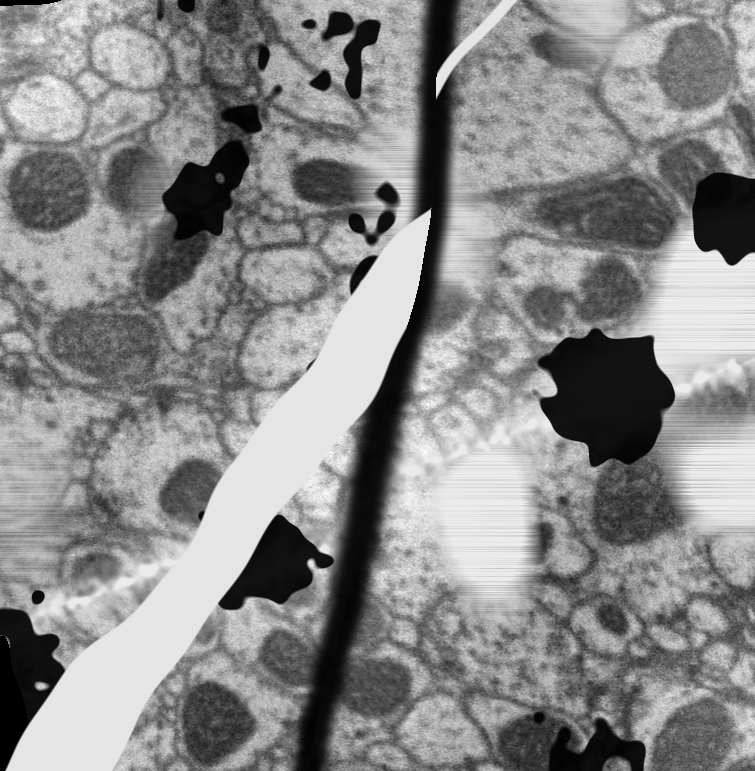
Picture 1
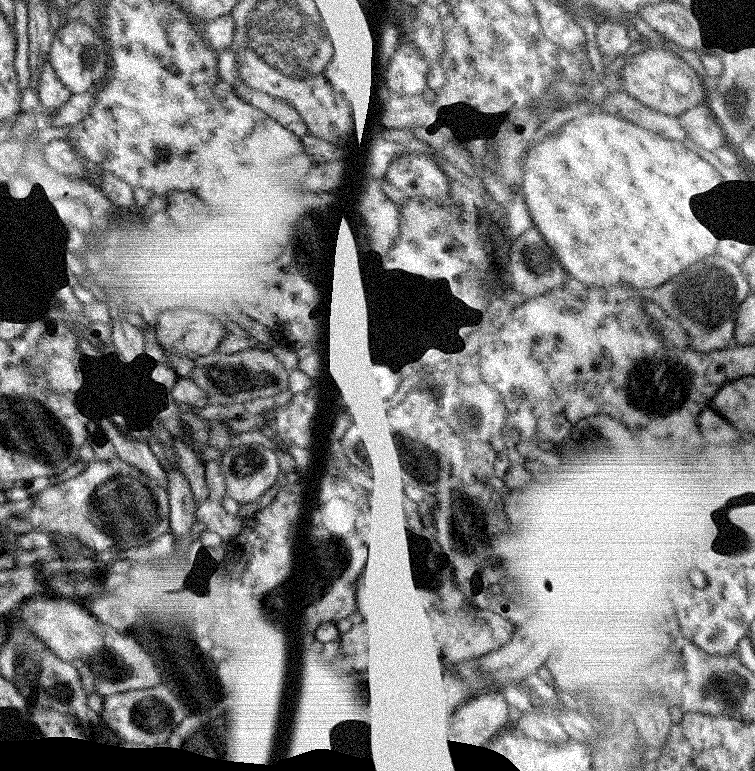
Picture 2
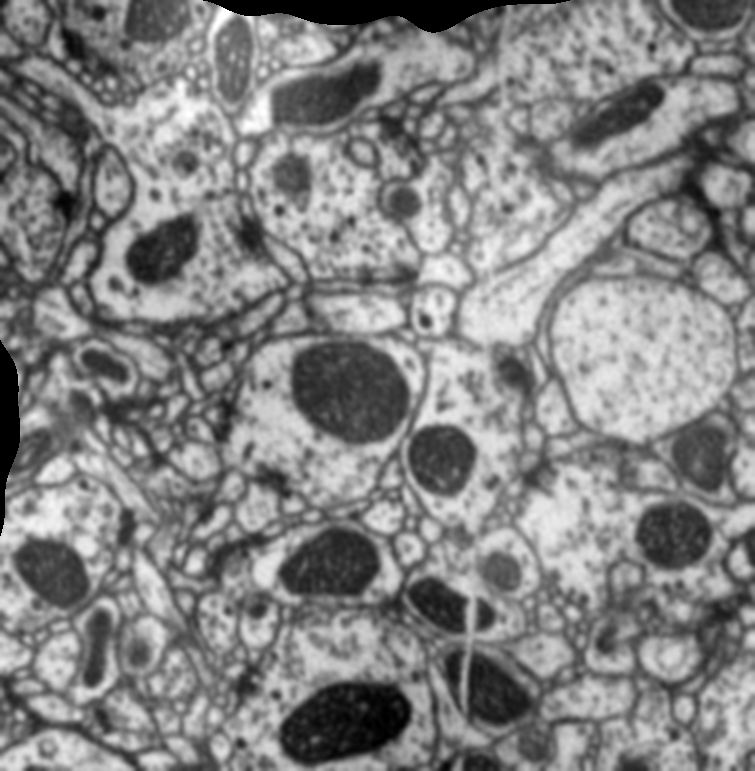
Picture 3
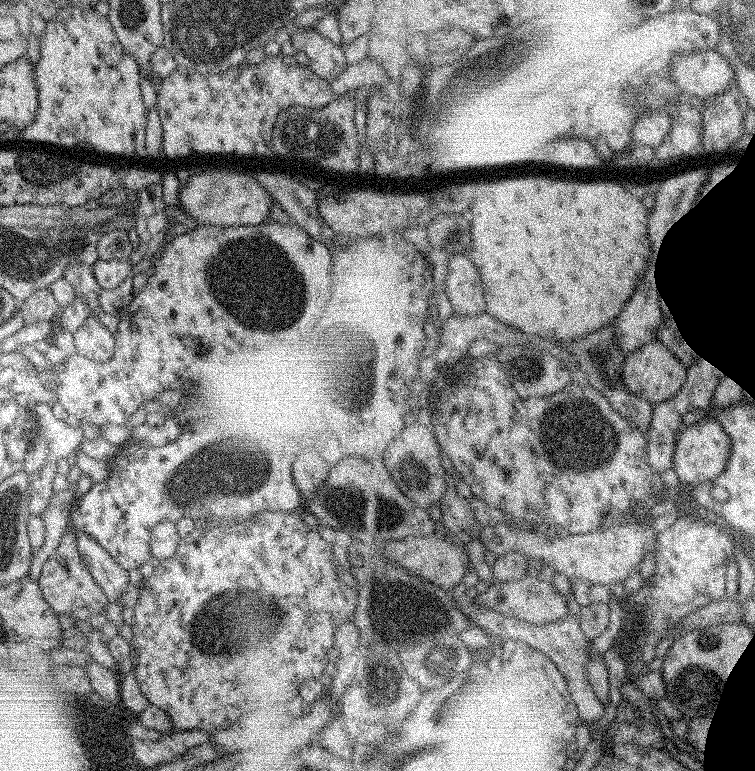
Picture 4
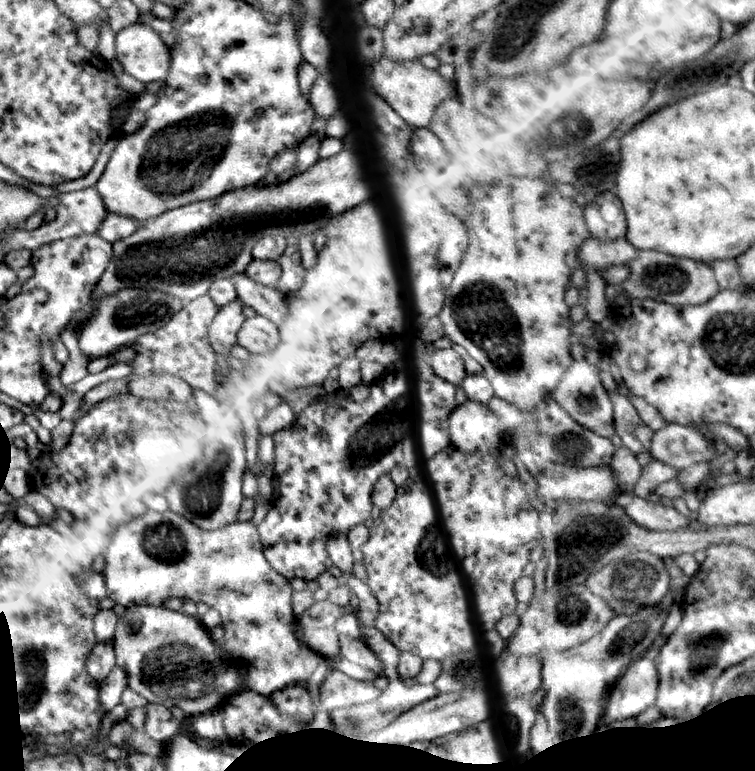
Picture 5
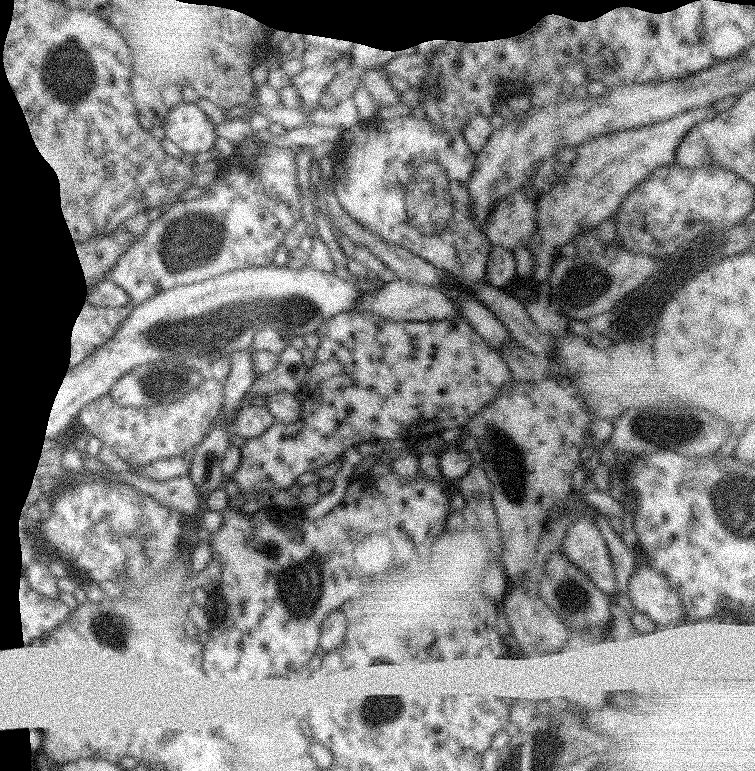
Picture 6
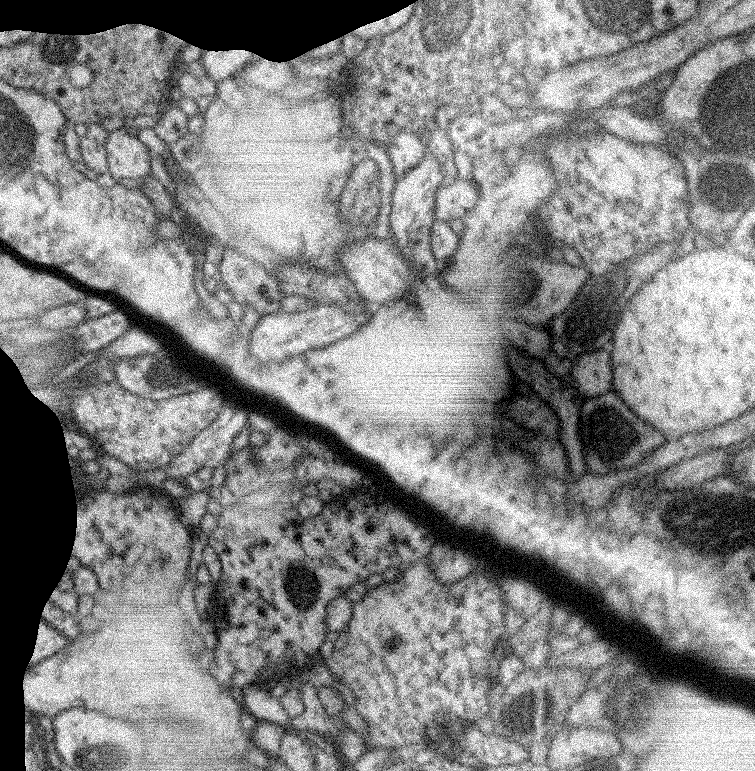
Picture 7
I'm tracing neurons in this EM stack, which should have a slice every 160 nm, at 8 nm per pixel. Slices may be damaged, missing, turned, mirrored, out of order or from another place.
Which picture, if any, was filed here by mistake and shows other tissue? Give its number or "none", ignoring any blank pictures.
1

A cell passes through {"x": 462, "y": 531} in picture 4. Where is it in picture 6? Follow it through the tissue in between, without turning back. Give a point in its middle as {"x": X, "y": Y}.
{"x": 625, "y": 563}

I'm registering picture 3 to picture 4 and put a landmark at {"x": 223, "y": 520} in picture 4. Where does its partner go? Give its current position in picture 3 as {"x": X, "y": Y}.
{"x": 322, "y": 615}

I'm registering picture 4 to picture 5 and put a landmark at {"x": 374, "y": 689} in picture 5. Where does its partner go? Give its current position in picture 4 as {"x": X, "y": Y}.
{"x": 134, "y": 744}

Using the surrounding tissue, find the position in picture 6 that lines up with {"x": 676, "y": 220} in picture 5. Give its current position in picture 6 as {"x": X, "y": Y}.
{"x": 692, "y": 369}

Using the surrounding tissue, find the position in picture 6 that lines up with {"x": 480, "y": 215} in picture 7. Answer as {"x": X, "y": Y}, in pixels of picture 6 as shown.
{"x": 536, "y": 233}

